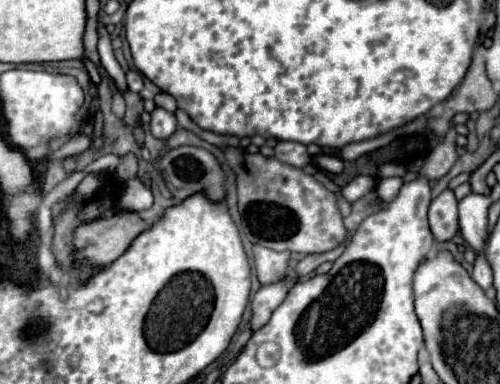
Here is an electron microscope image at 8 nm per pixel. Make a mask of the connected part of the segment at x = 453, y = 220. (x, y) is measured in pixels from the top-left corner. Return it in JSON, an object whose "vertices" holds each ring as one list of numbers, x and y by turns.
{"vertices":[[444,189,430,203,428,219,430,219,430,229,438,241,452,239,458,233,458,201,452,189]]}

